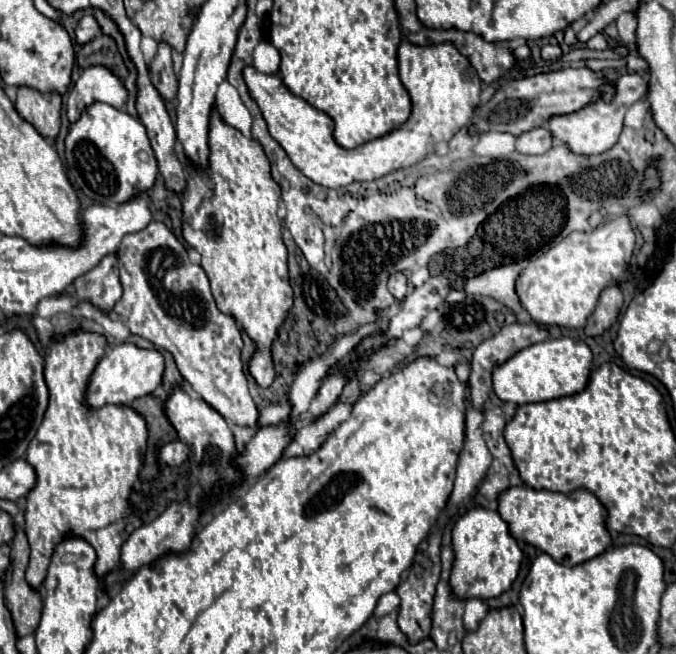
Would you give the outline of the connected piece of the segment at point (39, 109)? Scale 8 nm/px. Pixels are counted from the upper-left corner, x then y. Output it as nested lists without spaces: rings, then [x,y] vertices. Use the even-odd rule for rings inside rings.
[[[17,89],[17,113],[31,123],[37,133],[55,143],[61,129],[61,97],[53,93],[39,93],[35,89]]]

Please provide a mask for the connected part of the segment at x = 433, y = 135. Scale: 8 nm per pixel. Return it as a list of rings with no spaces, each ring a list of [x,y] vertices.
[[[403,41],[399,45],[399,77],[401,77],[401,83],[405,85],[405,89],[407,89],[407,93],[411,97],[411,105],[413,105],[409,119],[399,129],[395,129],[395,131],[391,131],[391,133],[387,133],[383,137],[367,141],[367,143],[363,143],[363,145],[359,145],[355,149],[343,149],[341,145],[335,143],[333,119],[327,113],[315,109],[305,99],[293,95],[285,87],[281,77],[259,73],[255,67],[247,67],[245,69],[245,81],[247,81],[249,93],[257,101],[257,105],[259,105],[263,117],[265,117],[271,137],[275,141],[279,141],[279,145],[287,151],[287,155],[293,161],[293,165],[303,175],[307,175],[317,185],[331,187],[331,189],[345,187],[345,185],[355,183],[355,181],[373,181],[373,179],[385,177],[387,173],[393,173],[397,169],[407,169],[407,167],[415,165],[417,161],[427,157],[437,143],[449,141],[461,127],[465,127],[467,121],[471,121],[471,117],[473,117],[475,105],[479,105],[481,81],[477,77],[477,71],[471,69],[469,61],[451,43],[417,47],[417,45],[411,45],[409,41]]]

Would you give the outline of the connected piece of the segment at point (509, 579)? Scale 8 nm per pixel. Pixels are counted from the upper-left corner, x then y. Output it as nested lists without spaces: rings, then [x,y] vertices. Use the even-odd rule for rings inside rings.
[[[471,509],[457,519],[453,533],[453,571],[449,577],[449,587],[455,599],[491,599],[505,593],[515,581],[521,565],[521,549],[517,541],[509,535],[507,523],[499,517],[497,511],[489,509]]]

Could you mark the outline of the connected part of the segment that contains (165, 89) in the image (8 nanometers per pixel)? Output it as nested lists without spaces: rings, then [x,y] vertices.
[[[167,45],[159,47],[157,55],[149,65],[149,71],[151,71],[151,83],[159,91],[161,99],[173,101],[177,97],[177,75],[173,71],[171,49],[167,49]]]

